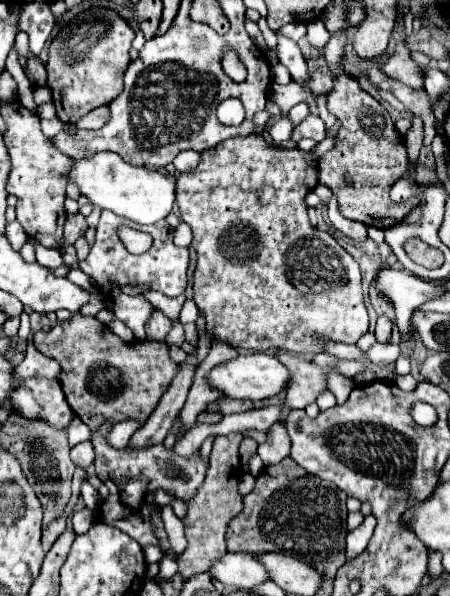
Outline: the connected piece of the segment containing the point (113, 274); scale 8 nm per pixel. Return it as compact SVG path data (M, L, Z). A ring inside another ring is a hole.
M111 211L101 213L99 225L97 225L95 245L91 247L91 253L87 255L87 259L79 263L81 271L87 273L89 277L93 277L95 283L116 283L122 292L134 296L139 295L139 293L144 295L149 291L159 291L159 293L169 295L169 297L181 295L185 291L187 265L189 265L189 251L185 247L173 245L173 229L169 227L169 223L165 219L159 223L153 223L153 225L137 225L137 223L127 221ZM121 225L129 225L133 229L149 233L153 237L151 249L147 253L141 253L141 255L129 253L117 235L117 229Z

